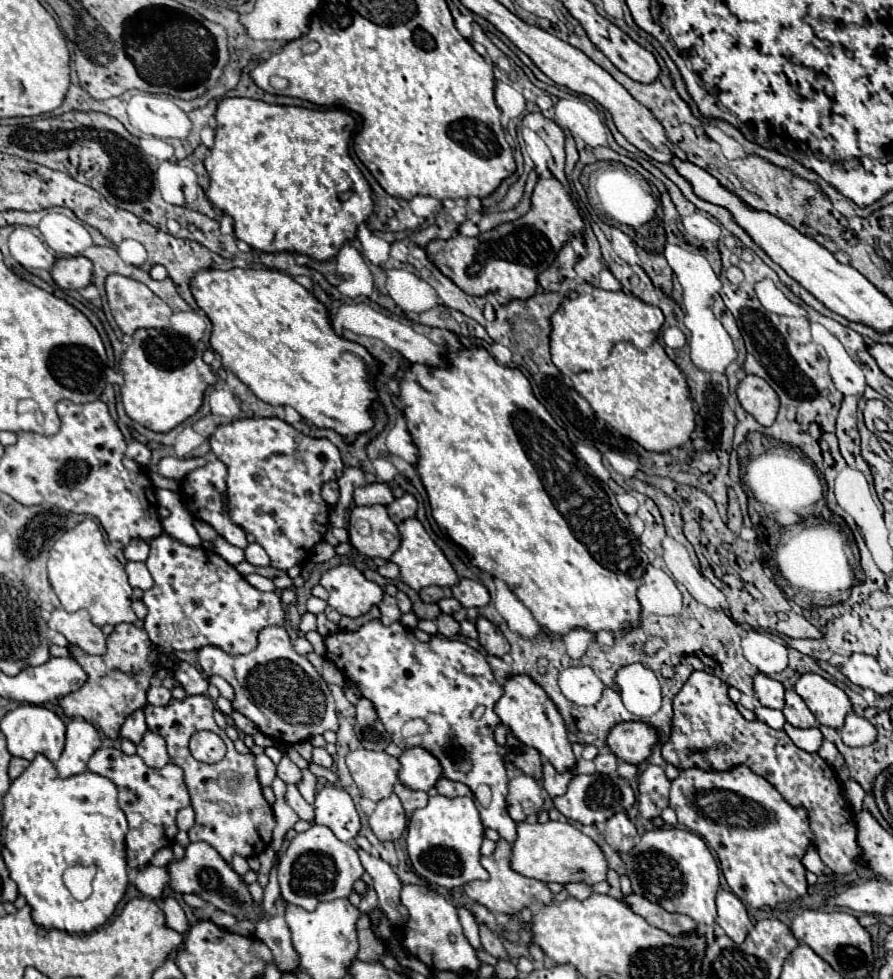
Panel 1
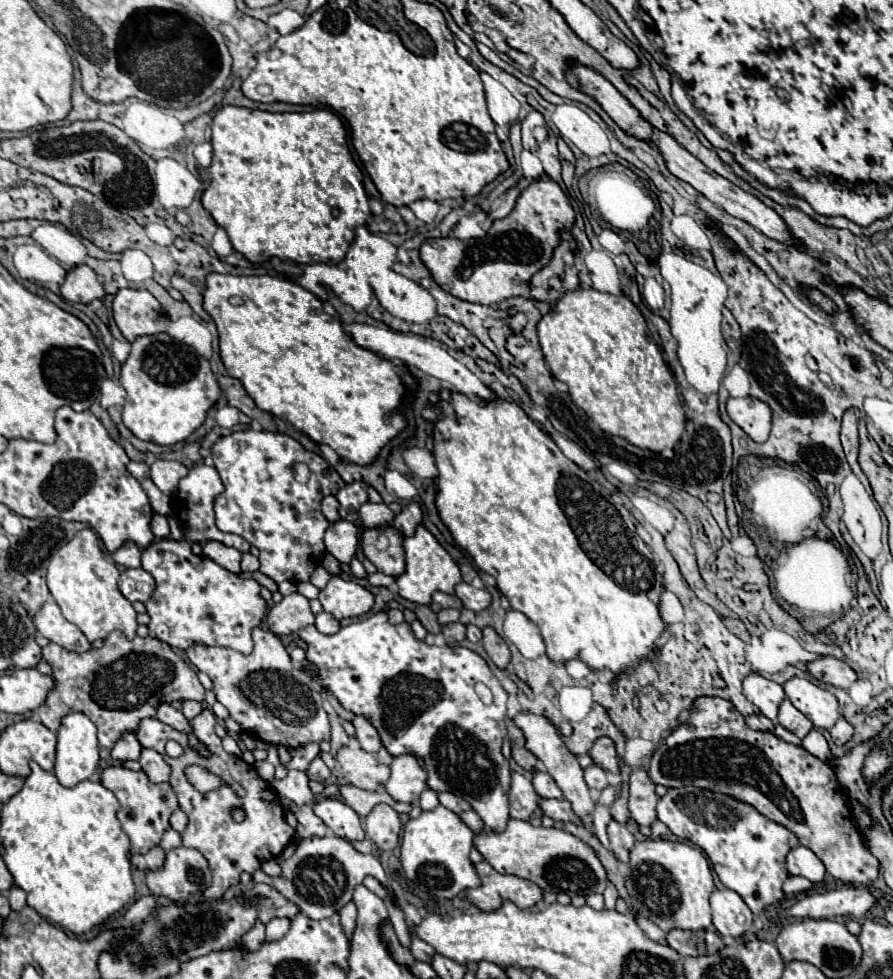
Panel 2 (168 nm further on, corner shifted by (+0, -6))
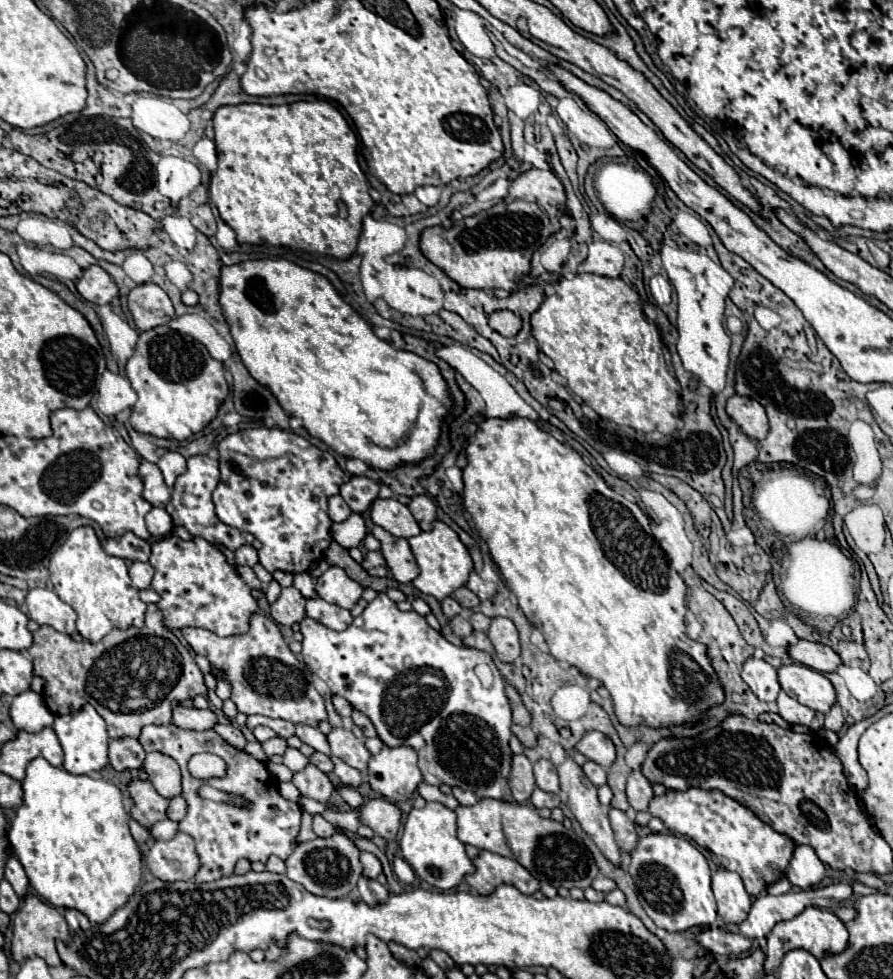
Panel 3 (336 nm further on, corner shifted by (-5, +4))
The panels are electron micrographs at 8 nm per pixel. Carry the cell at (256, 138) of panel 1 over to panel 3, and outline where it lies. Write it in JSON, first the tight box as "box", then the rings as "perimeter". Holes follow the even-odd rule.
{"box":[210,101,374,259],"perimeter":[[[298,101],[280,107],[272,105],[258,105],[258,103],[246,103],[246,105],[224,105],[214,113],[214,143],[218,154],[218,166],[216,173],[212,173],[210,179],[210,201],[218,207],[220,219],[230,225],[236,231],[236,241],[242,243],[270,243],[270,245],[286,245],[286,247],[300,247],[308,253],[322,253],[322,255],[332,255],[336,259],[350,259],[356,251],[358,237],[360,237],[360,227],[362,227],[362,217],[372,209],[374,201],[368,193],[368,181],[356,161],[356,135],[348,127],[346,119],[342,113],[332,107],[328,101]]]}

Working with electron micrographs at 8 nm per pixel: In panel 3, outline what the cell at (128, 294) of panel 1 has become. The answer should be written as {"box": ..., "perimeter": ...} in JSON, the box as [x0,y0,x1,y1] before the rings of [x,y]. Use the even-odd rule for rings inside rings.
{"box":[128,283,174,331],"perimeter":[[[144,283],[132,289],[128,295],[128,309],[140,331],[150,331],[174,319],[174,307],[168,295],[154,283]]]}

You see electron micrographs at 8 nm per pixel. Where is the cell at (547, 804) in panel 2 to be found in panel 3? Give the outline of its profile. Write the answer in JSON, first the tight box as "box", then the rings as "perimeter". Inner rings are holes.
{"box":[530,789,560,809],"perimeter":[[[534,789],[532,795],[530,795],[530,803],[536,807],[536,809],[542,809],[542,807],[548,807],[548,809],[554,809],[560,805],[560,797],[558,795],[552,795],[552,793],[546,793],[542,789]]]}

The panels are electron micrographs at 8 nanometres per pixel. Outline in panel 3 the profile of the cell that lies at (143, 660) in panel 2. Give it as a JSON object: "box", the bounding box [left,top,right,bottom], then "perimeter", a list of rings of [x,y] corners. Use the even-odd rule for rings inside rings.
{"box":[28,605,206,739],"perimeter":[[[148,605],[144,627],[140,629],[130,627],[126,631],[112,629],[98,643],[72,641],[66,633],[60,633],[50,625],[42,625],[36,633],[32,633],[32,637],[34,643],[28,649],[28,655],[32,657],[34,667],[42,667],[40,671],[40,677],[44,679],[42,697],[48,709],[54,715],[66,715],[78,711],[84,703],[90,703],[94,705],[94,709],[98,709],[98,713],[102,713],[102,719],[108,725],[110,739],[122,739],[122,737],[136,739],[144,725],[168,725],[172,719],[160,719],[160,701],[170,701],[178,705],[196,695],[206,695],[204,677],[194,661],[194,655],[164,625],[164,617],[156,605]]]}

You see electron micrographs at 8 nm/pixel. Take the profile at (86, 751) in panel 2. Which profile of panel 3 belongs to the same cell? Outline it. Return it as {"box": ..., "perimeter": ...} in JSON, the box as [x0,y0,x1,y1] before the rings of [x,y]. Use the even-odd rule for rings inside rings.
{"box":[52,705,108,775],"perimeter":[[[84,705],[78,713],[56,715],[52,729],[56,731],[64,749],[64,769],[72,775],[88,775],[92,771],[102,771],[108,765],[108,733],[104,719],[96,713],[92,705]]]}

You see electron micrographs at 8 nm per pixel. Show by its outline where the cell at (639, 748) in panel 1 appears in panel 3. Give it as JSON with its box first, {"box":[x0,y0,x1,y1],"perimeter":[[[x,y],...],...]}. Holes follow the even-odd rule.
{"box":[576,731,616,767],"perimeter":[[[588,731],[576,745],[576,749],[590,761],[602,765],[602,767],[610,767],[616,759],[616,751],[612,741],[600,733],[600,731]]]}

